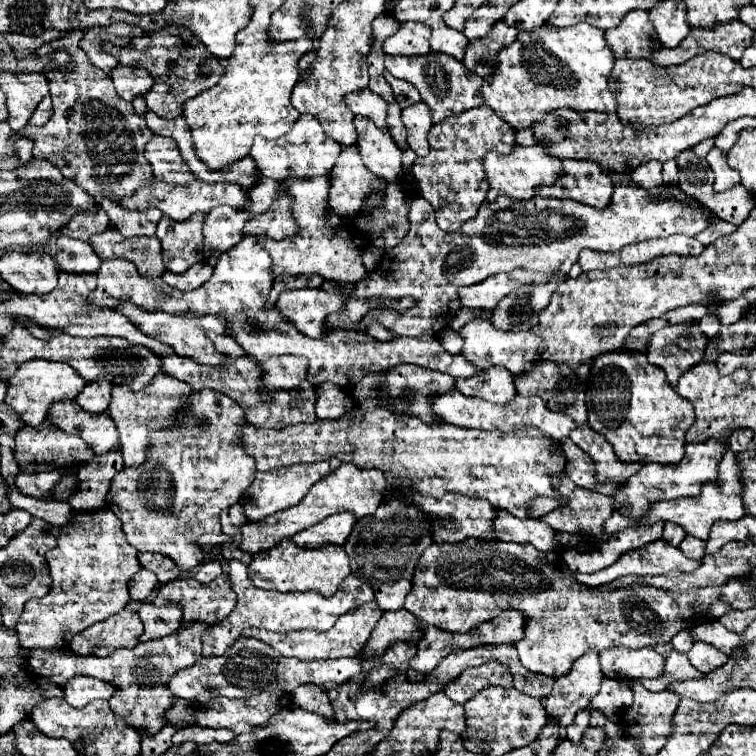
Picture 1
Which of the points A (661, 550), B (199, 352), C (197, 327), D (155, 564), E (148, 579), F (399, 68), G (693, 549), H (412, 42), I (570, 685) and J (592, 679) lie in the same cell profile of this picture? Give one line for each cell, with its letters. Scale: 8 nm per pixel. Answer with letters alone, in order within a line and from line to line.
A
B C
D
E
F
G
H
I J

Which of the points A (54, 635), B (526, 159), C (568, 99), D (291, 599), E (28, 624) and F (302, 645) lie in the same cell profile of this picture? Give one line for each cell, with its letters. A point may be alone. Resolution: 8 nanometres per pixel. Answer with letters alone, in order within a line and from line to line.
A E
B
C
D
F

